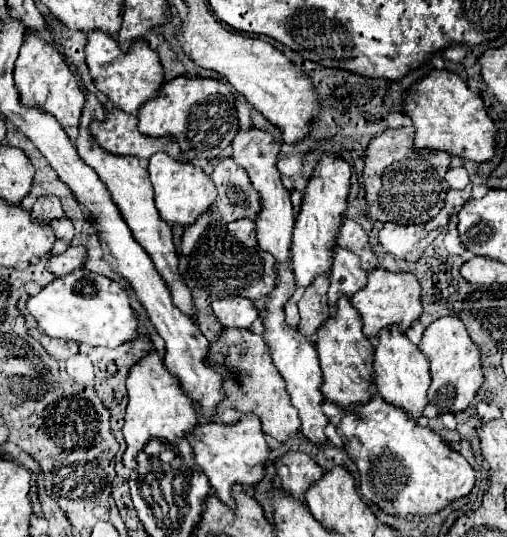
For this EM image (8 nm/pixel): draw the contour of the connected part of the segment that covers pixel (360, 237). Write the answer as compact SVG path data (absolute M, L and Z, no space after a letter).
M342 220L336 236L336 244L352 250L360 258L360 266L364 270L376 268L376 256L368 246L368 234L354 220Z

